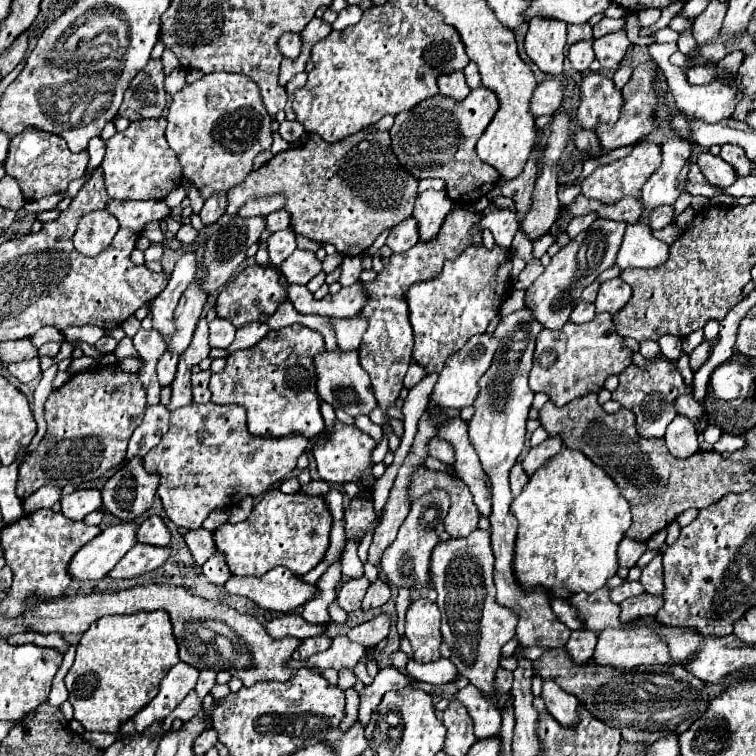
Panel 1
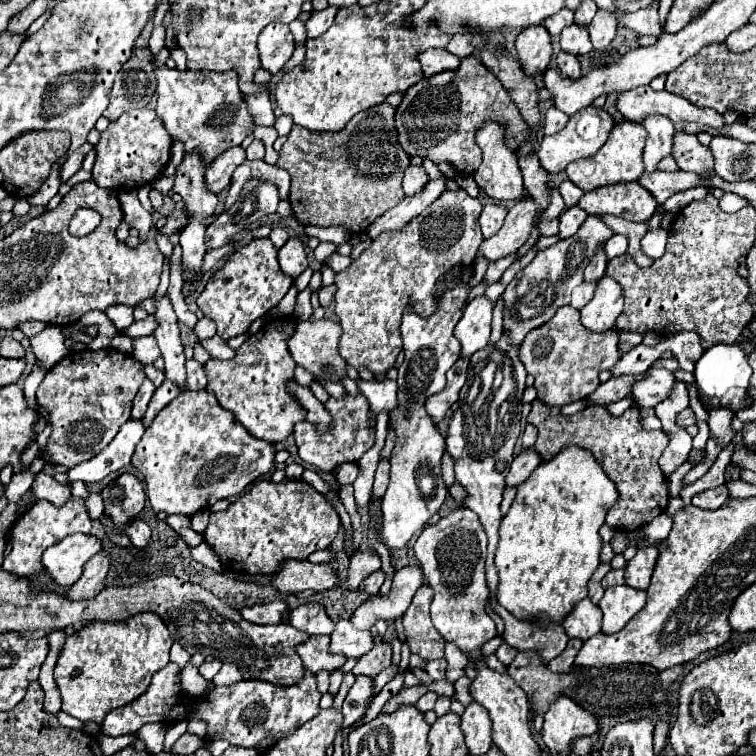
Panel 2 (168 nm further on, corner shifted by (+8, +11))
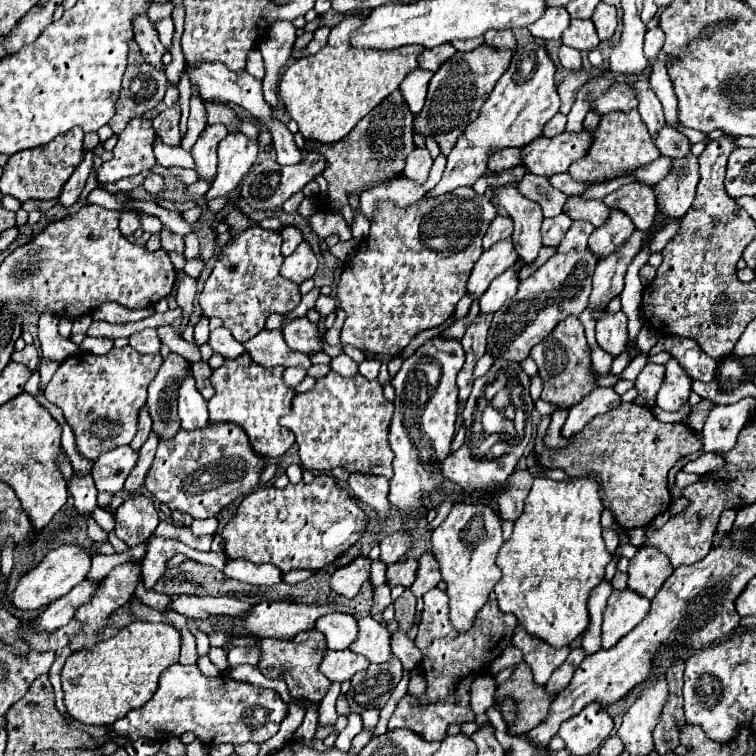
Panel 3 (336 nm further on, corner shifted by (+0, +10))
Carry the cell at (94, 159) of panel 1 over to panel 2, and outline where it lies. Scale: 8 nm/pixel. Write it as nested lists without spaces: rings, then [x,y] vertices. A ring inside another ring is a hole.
[[[85,142],[81,148],[77,148],[73,154],[69,154],[67,156],[67,160],[65,160],[65,164],[63,164],[63,168],[61,168],[61,182],[67,182],[79,168],[81,168],[81,162],[83,162],[83,158],[87,156],[87,152],[91,152],[93,150],[93,144],[89,144],[89,142]]]

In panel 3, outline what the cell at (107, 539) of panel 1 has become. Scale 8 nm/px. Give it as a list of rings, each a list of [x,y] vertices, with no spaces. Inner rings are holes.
[[[61,545],[61,547],[51,549],[37,563],[37,567],[33,567],[31,571],[27,571],[19,579],[17,587],[9,595],[11,605],[17,607],[17,609],[27,609],[27,611],[35,611],[35,609],[47,607],[49,603],[53,603],[59,597],[63,597],[65,593],[69,593],[75,585],[79,585],[85,579],[87,571],[89,571],[89,565],[91,565],[91,557],[85,553],[83,547],[77,547],[77,545]]]

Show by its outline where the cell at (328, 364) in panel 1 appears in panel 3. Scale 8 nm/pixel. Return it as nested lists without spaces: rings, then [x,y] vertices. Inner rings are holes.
[[[299,317],[299,319],[285,323],[283,337],[291,349],[297,349],[301,353],[311,355],[315,351],[321,351],[321,339],[317,335],[317,325],[311,323],[307,317]]]

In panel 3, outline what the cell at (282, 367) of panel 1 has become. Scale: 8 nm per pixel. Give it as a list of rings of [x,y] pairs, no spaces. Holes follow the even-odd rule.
[[[243,353],[237,359],[225,359],[225,363],[213,371],[211,385],[215,395],[209,401],[209,423],[239,425],[247,433],[251,449],[261,457],[281,457],[295,443],[293,431],[279,425],[279,419],[289,413],[295,395],[295,391],[283,383],[283,367],[261,367]]]

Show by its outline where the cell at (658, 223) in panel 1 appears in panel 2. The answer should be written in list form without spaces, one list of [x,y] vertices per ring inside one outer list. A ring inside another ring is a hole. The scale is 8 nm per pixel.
[[[639,182],[611,184],[585,192],[579,204],[587,214],[613,214],[631,222],[645,222],[657,210],[655,196]]]

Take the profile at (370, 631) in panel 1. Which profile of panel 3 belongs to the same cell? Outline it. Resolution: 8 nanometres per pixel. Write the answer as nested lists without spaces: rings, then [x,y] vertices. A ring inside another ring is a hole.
[[[425,551],[419,559],[419,571],[417,571],[417,581],[411,585],[411,591],[415,593],[415,597],[423,597],[429,589],[437,587],[437,583],[441,581],[441,571],[437,565],[437,559],[433,557],[431,551]]]

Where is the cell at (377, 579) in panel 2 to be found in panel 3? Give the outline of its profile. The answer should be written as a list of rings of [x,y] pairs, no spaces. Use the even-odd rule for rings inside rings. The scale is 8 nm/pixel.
[[[407,559],[407,561],[397,561],[387,567],[387,583],[389,587],[403,585],[409,587],[413,585],[417,577],[417,559]]]

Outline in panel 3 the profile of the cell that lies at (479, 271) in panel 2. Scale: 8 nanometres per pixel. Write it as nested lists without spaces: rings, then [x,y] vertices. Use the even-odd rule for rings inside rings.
[[[465,294],[463,298],[461,298],[454,312],[454,318],[456,320],[463,319],[468,314],[472,301],[472,297],[469,294]]]

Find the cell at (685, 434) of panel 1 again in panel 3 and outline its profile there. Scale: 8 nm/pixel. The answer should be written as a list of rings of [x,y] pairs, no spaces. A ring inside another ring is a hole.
[[[669,359],[665,363],[665,381],[661,389],[657,391],[657,407],[663,411],[677,411],[687,399],[691,391],[691,377],[685,373],[685,369],[677,363],[677,359]]]

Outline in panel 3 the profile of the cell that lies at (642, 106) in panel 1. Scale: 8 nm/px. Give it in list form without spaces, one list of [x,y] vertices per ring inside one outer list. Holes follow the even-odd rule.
[[[563,131],[551,139],[541,135],[537,141],[523,147],[521,163],[535,175],[551,177],[555,173],[565,173],[573,161],[585,157],[589,143],[593,143],[593,135],[585,131]]]

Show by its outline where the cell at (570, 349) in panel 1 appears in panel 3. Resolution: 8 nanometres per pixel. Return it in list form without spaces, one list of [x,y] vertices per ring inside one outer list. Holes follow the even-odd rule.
[[[567,317],[565,321],[561,321],[549,333],[549,337],[545,337],[539,345],[531,349],[531,359],[537,363],[539,375],[543,379],[543,401],[555,403],[559,407],[573,407],[595,389],[595,377],[589,369],[591,351],[585,341],[585,329],[577,317]]]

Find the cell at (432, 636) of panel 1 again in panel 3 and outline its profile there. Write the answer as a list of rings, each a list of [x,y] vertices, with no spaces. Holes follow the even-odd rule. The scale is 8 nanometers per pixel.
[[[431,589],[425,593],[423,597],[425,601],[425,609],[423,609],[423,619],[419,623],[419,633],[415,637],[415,645],[421,649],[423,659],[421,659],[421,669],[427,681],[427,689],[421,697],[413,697],[413,695],[403,695],[397,703],[395,713],[389,719],[387,731],[395,731],[395,729],[411,729],[413,733],[421,735],[425,741],[443,741],[447,735],[449,725],[461,725],[467,721],[475,719],[475,713],[469,707],[469,699],[471,699],[471,683],[475,677],[487,669],[507,647],[513,647],[513,633],[517,627],[517,619],[509,613],[501,613],[497,609],[495,601],[487,601],[483,605],[483,609],[479,609],[477,617],[475,617],[475,625],[469,633],[457,633],[457,629],[453,629],[451,621],[449,621],[449,597],[445,591],[441,589]]]

